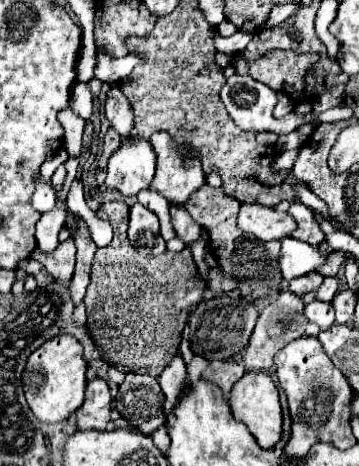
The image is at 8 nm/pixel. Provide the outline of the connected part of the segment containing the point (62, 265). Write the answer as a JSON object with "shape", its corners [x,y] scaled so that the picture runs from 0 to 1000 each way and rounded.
{"shape":[[[201,506],[184,519],[167,519],[167,528],[145,545],[117,545],[111,536],[89,541],[89,554],[111,558],[123,575],[150,592],[156,605],[173,605],[184,614],[201,597],[212,564],[212,528]]]}

